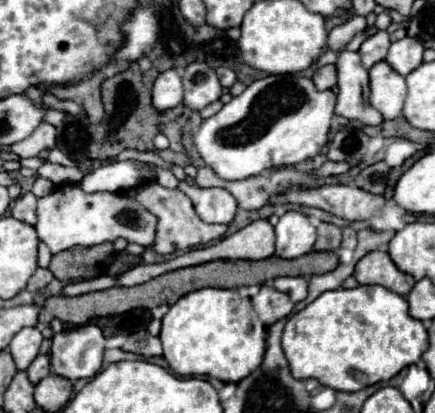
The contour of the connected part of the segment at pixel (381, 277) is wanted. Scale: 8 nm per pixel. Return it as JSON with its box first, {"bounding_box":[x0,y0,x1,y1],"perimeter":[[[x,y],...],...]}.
{"bounding_box":[353,251,415,297],"perimeter":[[[371,251],[365,257],[361,257],[355,265],[353,277],[361,285],[383,285],[403,297],[415,285],[415,279],[411,275],[399,271],[385,251]]]}

